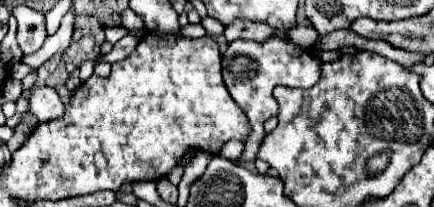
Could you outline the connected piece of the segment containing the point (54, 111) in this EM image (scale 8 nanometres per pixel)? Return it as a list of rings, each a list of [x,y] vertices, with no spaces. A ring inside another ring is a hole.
[[[42,86],[30,94],[30,112],[38,118],[38,122],[46,122],[62,116],[64,104],[54,88]]]

